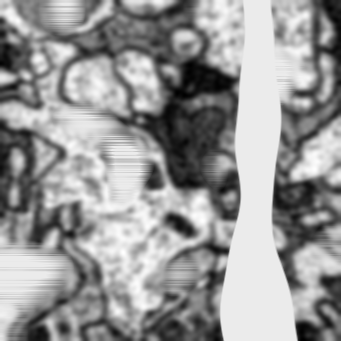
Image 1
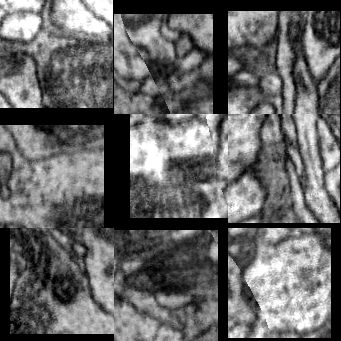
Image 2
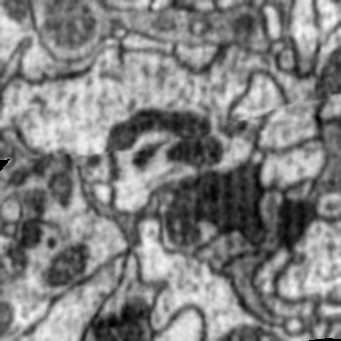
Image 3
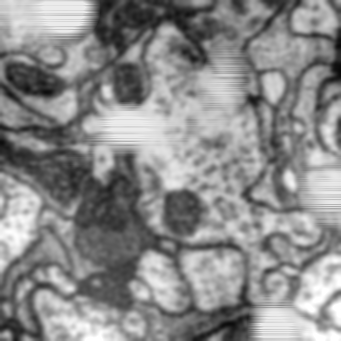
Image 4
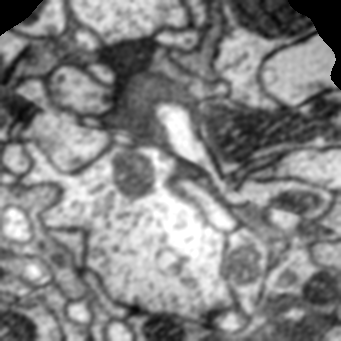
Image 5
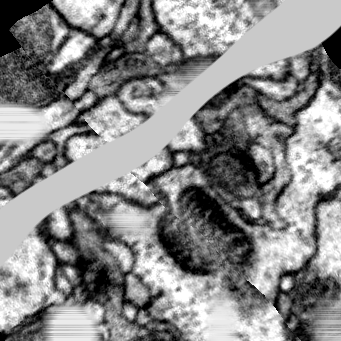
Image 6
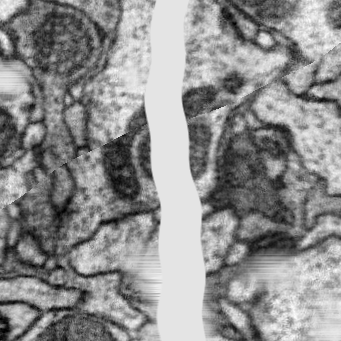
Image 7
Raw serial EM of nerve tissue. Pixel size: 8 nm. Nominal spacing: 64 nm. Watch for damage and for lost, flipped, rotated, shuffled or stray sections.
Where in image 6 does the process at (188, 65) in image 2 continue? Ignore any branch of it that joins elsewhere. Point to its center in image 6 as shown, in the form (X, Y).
(64, 251)

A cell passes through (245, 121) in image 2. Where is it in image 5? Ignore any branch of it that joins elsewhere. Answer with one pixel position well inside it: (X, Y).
(72, 142)

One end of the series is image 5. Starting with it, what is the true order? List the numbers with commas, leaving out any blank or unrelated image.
5, 4, 1, 3, 7, 6, 2

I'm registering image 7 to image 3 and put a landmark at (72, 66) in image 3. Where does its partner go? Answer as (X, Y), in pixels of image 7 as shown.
(102, 50)

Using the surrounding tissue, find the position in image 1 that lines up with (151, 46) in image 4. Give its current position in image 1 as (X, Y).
(152, 300)

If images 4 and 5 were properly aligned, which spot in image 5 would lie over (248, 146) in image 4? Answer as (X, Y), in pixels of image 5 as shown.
(112, 272)

